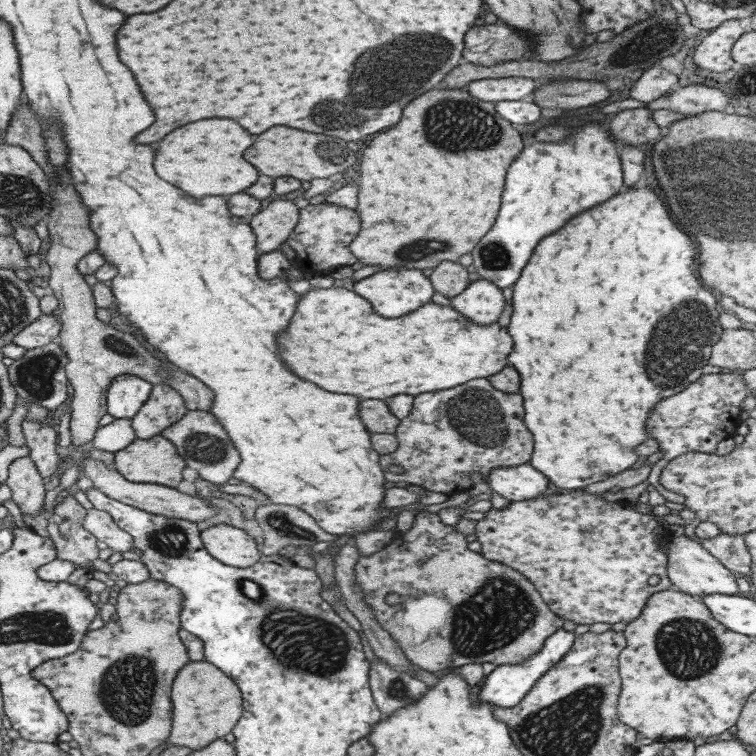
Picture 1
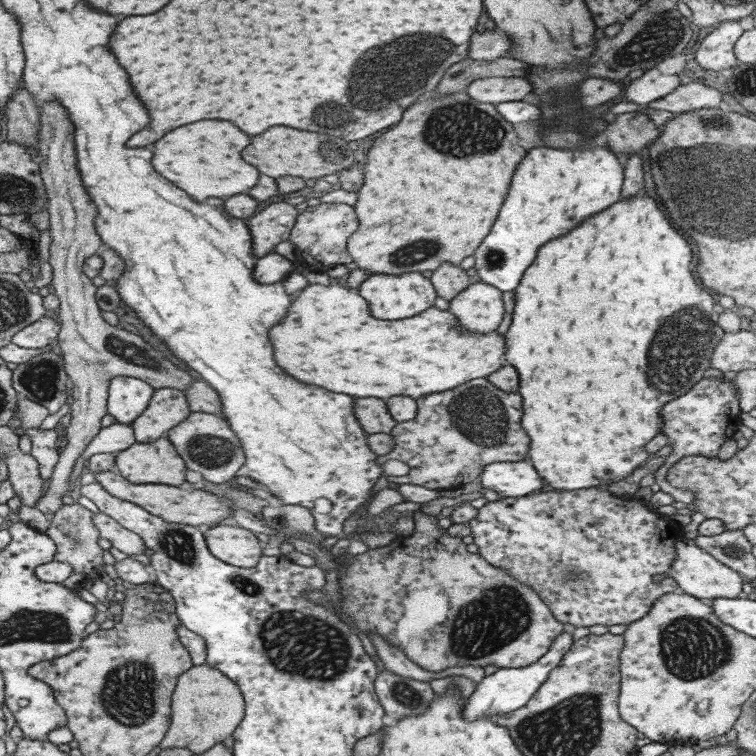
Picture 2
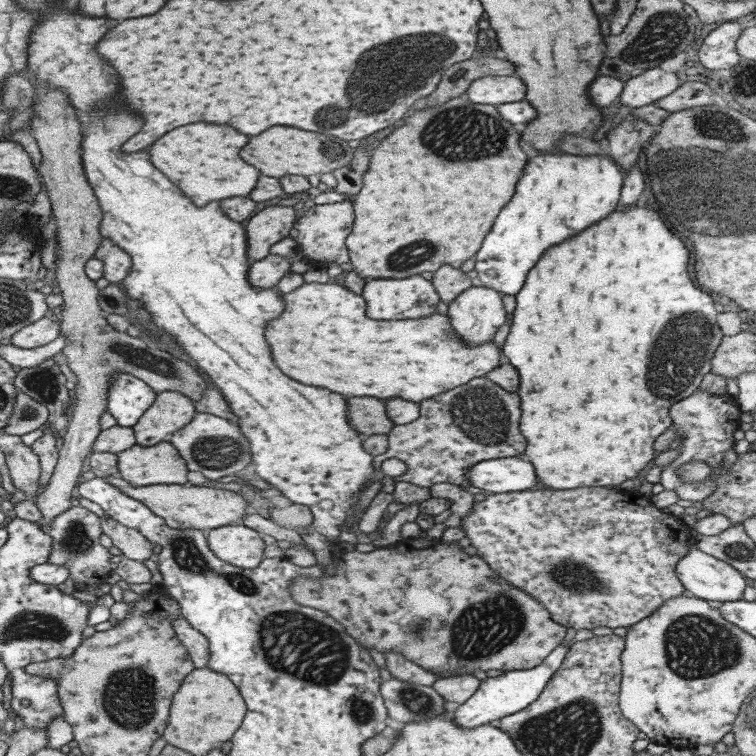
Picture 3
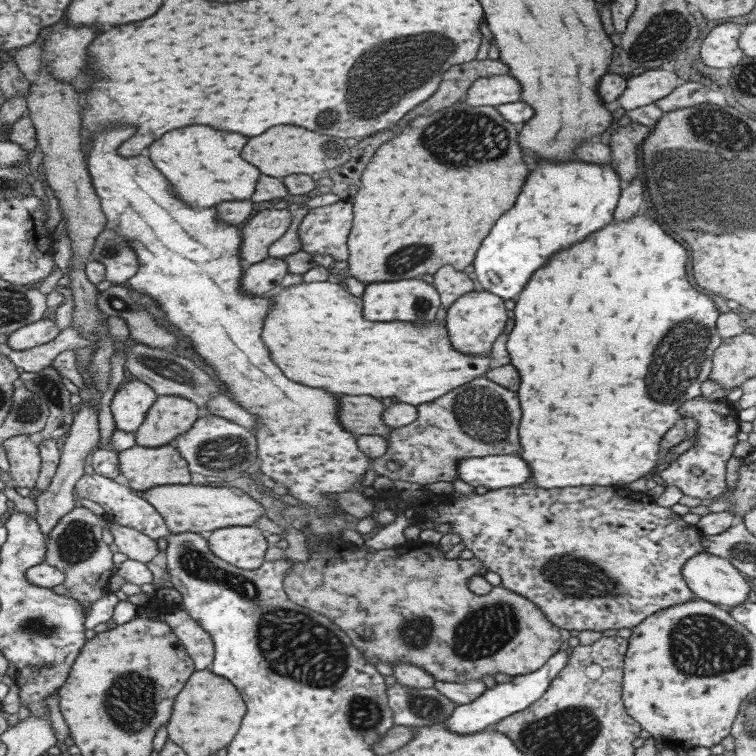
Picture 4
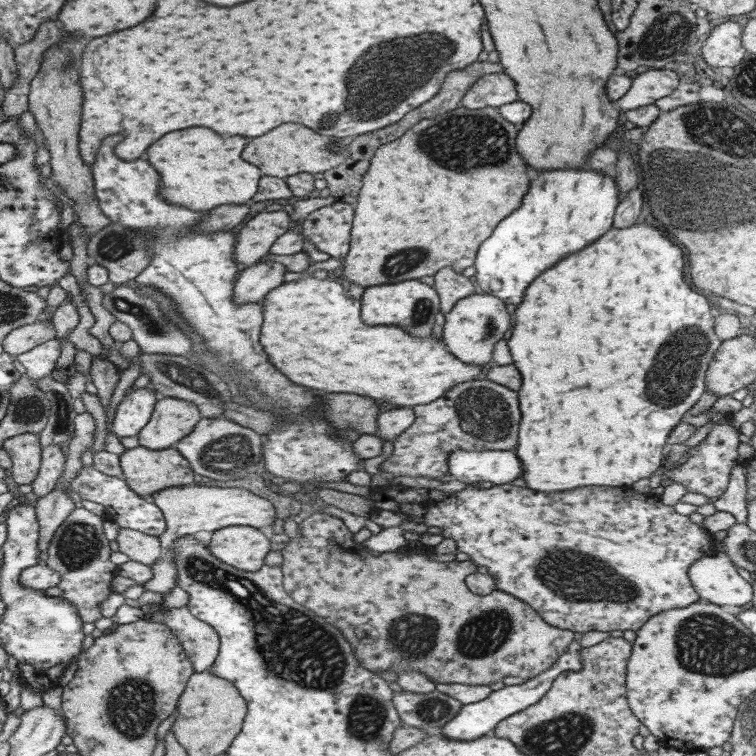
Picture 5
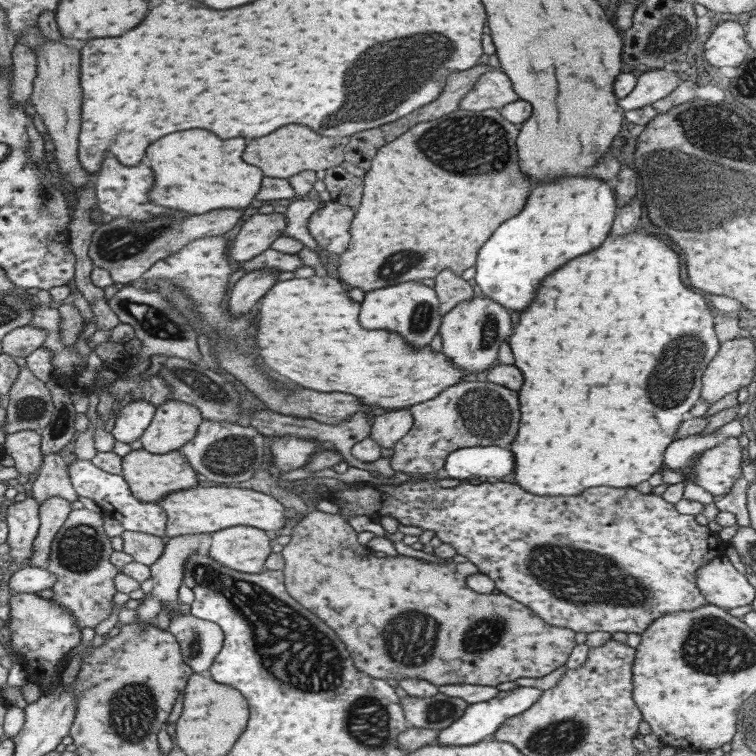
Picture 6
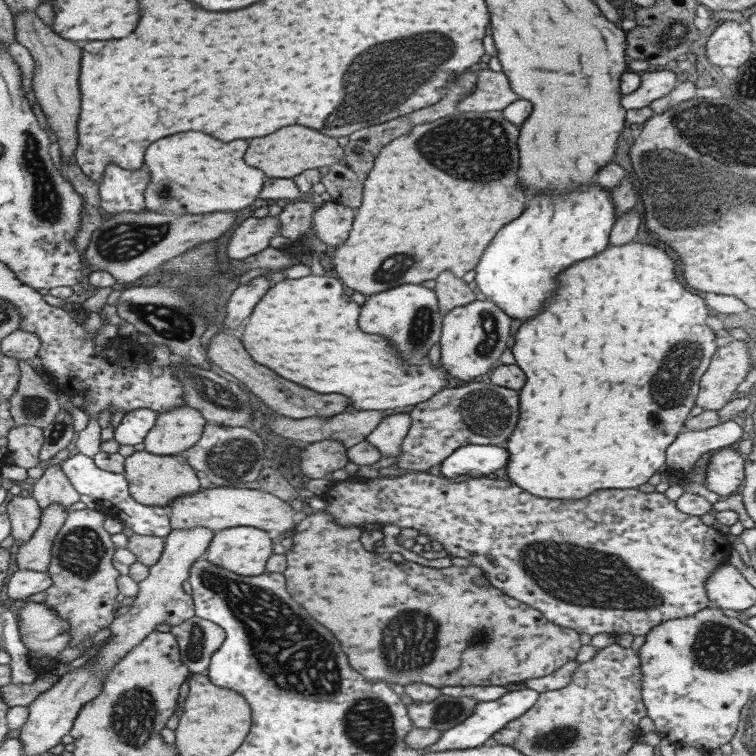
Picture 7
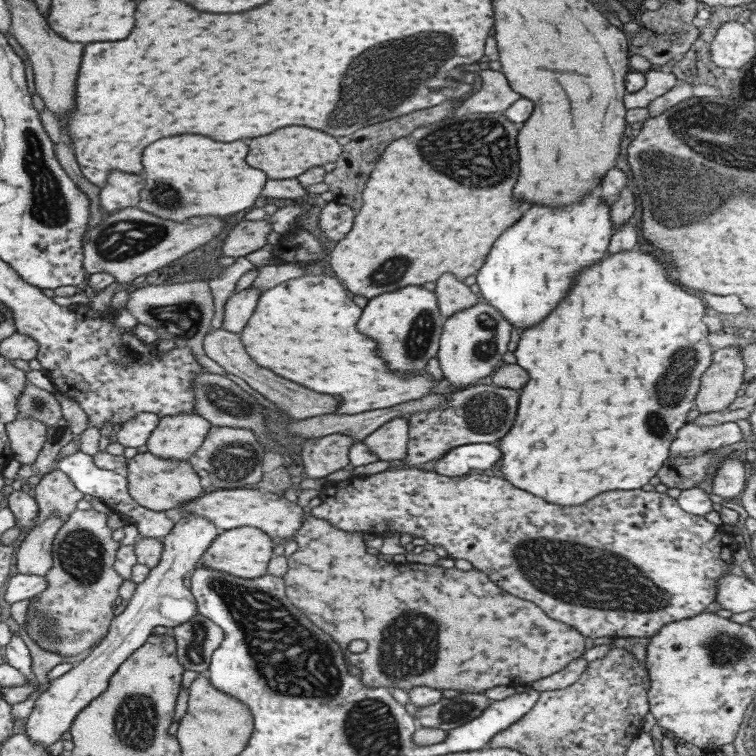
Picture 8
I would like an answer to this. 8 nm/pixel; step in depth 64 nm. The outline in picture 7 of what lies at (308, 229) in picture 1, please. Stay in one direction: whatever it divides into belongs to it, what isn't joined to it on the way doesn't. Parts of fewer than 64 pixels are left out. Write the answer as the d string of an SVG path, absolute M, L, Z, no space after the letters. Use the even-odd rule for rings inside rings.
M326 201L310 218L317 237L334 248L348 240L356 210L352 207Z

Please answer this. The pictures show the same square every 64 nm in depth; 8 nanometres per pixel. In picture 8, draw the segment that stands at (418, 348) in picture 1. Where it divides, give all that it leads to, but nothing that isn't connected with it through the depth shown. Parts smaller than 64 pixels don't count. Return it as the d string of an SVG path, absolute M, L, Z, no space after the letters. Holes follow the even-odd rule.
M308 272L262 292L256 312L240 333L252 360L314 392L348 396L352 402L340 411L348 414L396 407L432 392L436 382L425 371L404 378L386 370L386 364L376 356L376 342L356 330L360 308L346 296L340 282L336 277ZM288 288L292 288L292 304L310 308L288 308Z

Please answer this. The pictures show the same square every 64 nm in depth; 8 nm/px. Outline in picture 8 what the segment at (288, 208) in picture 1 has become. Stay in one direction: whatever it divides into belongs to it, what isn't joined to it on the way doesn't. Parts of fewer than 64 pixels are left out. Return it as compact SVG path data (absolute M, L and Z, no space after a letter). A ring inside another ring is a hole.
M268 220L238 222L222 242L222 254L238 258L254 252L268 242L268 233L272 230Z

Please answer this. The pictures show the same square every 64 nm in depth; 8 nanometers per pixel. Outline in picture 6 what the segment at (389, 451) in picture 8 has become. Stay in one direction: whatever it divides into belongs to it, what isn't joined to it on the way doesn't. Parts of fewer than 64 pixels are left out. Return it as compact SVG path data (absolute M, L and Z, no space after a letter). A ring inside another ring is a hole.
M396 409L374 418L370 438L379 442L381 448L394 448L394 444L412 428L412 412Z

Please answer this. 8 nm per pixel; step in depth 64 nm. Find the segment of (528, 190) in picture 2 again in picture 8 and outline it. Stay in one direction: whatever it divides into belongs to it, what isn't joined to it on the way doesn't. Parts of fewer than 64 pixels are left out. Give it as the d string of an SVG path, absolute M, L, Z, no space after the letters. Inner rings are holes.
M586 196L582 202L566 208L532 206L530 212L514 224L514 228L508 228L506 234L496 240L486 256L486 262L476 274L476 283L485 301L492 304L507 322L520 330L540 324L560 304L560 300L568 296L566 290L572 288L578 272L598 264L604 258L608 242L612 238L612 222L608 214L608 206L596 196Z

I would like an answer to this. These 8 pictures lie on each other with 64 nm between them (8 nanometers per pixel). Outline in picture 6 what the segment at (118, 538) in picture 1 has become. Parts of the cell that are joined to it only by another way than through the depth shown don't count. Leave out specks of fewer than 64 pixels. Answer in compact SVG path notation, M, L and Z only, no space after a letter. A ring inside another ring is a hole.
M125 530L120 536L124 539L122 552L132 560L150 566L162 556L165 541L163 537Z

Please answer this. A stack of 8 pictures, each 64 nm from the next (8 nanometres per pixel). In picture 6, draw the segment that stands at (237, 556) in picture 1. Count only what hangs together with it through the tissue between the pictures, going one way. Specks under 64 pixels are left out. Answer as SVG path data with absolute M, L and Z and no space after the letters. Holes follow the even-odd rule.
M232 526L211 534L208 556L232 570L258 574L265 569L273 539L268 532L252 526Z

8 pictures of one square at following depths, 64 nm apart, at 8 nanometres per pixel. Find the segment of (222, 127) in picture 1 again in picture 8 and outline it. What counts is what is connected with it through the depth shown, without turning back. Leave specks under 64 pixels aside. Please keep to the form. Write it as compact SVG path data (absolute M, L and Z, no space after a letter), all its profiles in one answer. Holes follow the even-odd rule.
M184 134L150 144L142 156L142 198L138 208L166 220L188 220L192 216L227 216L250 208L262 194L266 174L250 168L244 158L248 146L242 140L220 144L206 136Z

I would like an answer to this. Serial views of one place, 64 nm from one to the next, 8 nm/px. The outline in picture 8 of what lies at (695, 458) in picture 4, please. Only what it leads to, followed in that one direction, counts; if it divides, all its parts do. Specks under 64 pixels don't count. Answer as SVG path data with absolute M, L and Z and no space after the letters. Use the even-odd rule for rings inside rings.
M731 455L729 459L720 463L713 483L713 494L725 500L736 500L746 487L748 467L740 462L737 456Z

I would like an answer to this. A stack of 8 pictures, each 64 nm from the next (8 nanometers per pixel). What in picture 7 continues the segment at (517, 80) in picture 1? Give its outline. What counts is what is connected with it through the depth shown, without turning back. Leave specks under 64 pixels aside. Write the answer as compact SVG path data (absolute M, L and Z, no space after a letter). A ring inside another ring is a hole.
M482 69L475 87L459 102L458 112L502 111L514 102L514 92L504 72Z

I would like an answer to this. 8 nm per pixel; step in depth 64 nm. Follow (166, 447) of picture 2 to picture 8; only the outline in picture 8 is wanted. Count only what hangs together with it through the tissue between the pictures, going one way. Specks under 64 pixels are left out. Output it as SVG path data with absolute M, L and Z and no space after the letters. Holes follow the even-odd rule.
M147 451L138 453L131 460L126 460L126 467L128 468L127 488L129 494L134 501L140 506L144 506L144 508L149 508L156 512L172 510L172 508L178 508L182 504L188 504L188 502L200 499L206 494L202 484L200 484L201 478L198 476L197 470L188 461L165 460Z

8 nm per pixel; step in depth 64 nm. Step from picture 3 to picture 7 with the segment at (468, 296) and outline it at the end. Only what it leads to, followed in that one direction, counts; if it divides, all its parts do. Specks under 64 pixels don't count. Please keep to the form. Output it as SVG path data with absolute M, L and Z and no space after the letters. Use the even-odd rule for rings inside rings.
M474 300L470 304L458 306L443 316L440 363L444 370L462 382L472 382L474 378L488 374L500 365L500 356L511 337L512 319L494 302Z

